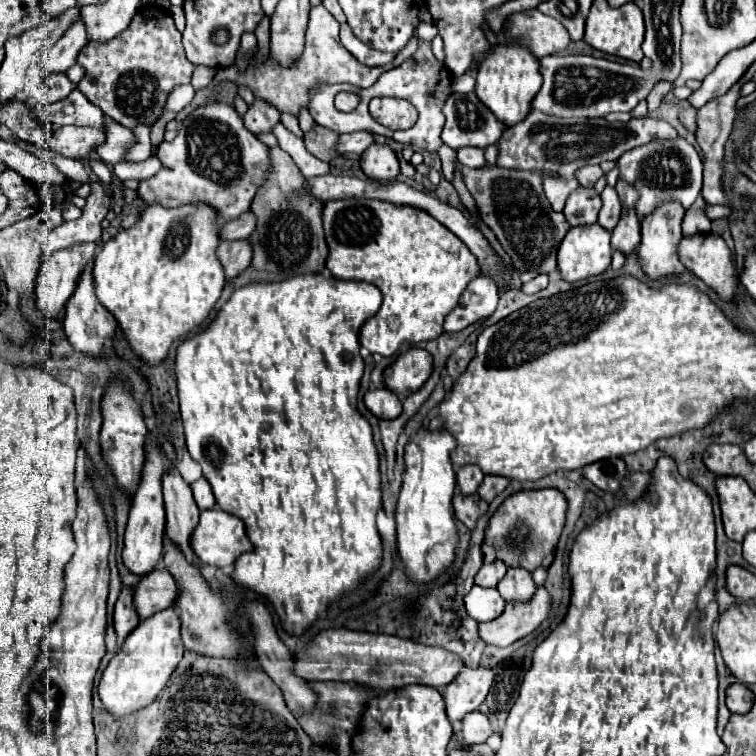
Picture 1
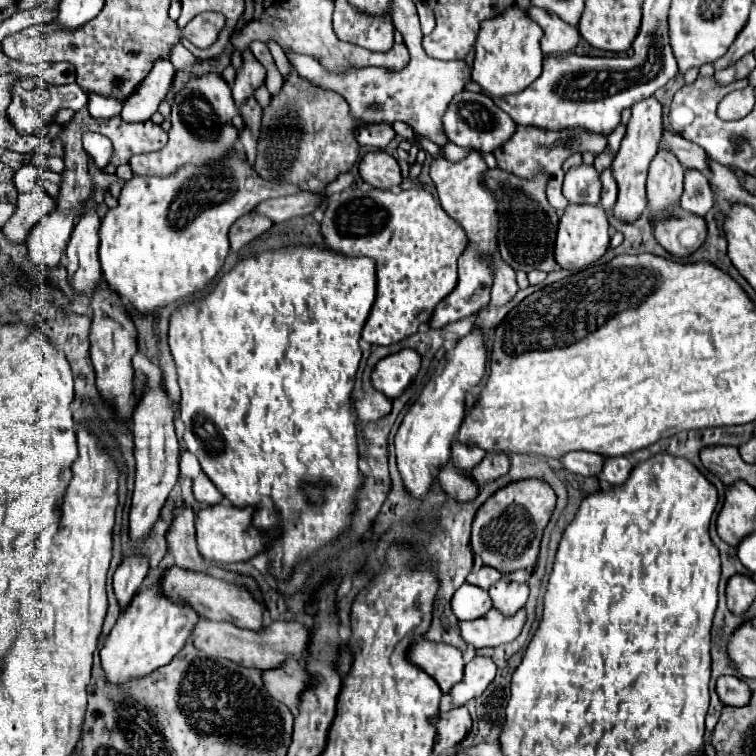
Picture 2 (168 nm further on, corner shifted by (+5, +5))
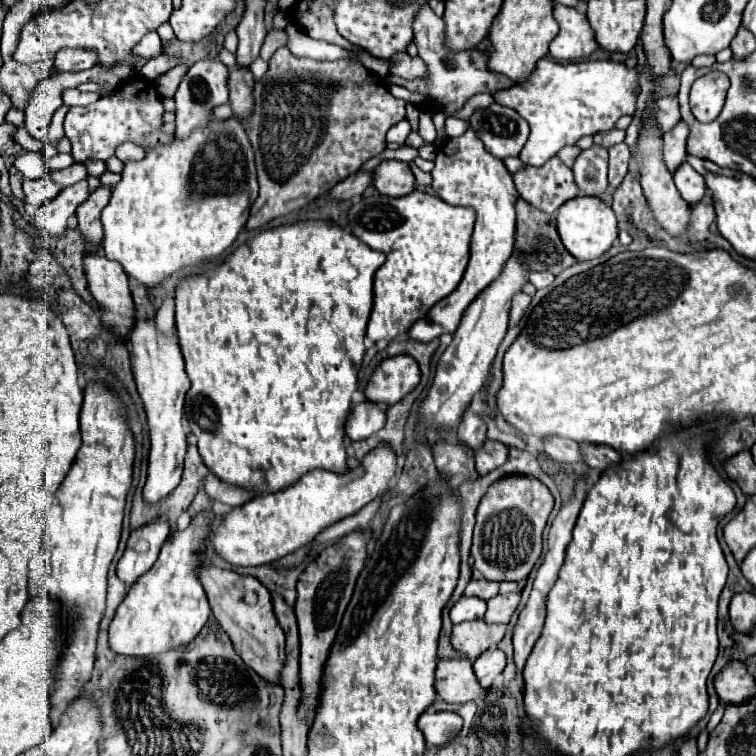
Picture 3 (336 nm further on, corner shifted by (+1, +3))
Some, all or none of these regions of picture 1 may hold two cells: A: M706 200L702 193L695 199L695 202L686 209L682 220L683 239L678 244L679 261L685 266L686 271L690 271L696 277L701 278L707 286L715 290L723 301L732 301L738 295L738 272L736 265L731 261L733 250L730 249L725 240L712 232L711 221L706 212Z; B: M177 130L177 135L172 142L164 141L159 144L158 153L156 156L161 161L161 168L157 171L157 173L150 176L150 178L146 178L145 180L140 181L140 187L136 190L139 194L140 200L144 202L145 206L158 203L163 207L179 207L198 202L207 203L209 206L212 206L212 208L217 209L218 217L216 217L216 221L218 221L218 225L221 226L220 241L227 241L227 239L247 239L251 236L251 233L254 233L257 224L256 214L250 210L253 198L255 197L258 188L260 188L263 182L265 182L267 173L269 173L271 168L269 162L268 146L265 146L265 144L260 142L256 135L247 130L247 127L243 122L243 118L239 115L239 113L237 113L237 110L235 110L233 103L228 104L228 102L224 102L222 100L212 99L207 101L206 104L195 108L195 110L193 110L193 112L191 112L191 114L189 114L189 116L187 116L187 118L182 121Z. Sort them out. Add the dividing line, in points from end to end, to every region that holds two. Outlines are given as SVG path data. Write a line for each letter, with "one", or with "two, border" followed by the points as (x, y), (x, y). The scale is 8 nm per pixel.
A: two, border (711, 232), (697, 233), (684, 235)
B: two, border (249, 210), (240, 213), (221, 226)

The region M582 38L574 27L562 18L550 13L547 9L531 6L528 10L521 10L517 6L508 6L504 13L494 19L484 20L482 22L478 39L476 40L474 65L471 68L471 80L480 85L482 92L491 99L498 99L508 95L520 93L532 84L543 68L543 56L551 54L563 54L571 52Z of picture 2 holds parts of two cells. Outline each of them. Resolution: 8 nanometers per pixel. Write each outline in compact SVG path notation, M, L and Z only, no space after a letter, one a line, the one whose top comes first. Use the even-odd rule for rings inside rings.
M508 6L498 17L484 20L476 40L471 80L478 83L481 93L491 99L520 93L541 74L544 56L540 46L542 36L540 25L530 19L527 10L523 11L517 6Z
M531 6L527 15L542 29L540 46L544 55L571 52L582 42L577 27L566 23L547 9Z

